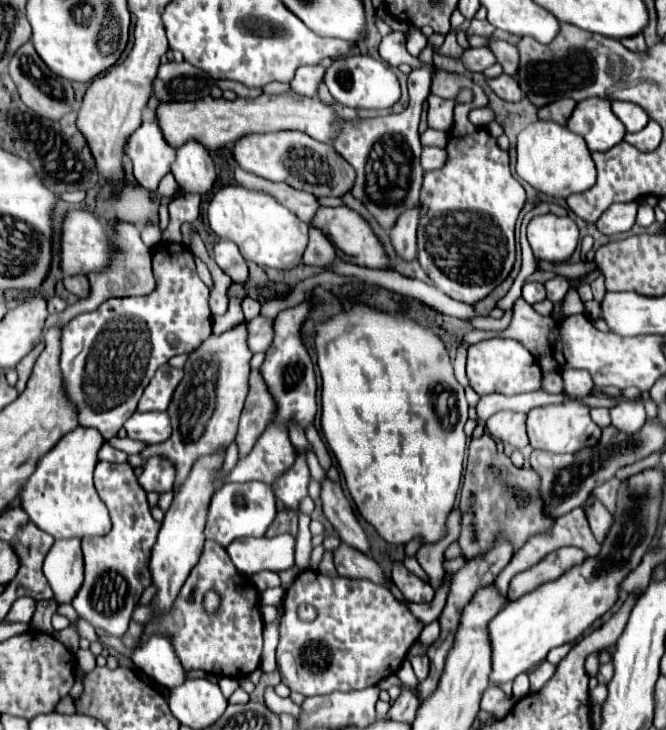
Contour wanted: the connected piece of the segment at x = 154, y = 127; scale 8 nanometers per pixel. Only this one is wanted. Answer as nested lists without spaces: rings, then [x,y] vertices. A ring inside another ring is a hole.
[[[156,119],[142,121],[142,125],[126,139],[124,153],[134,163],[136,181],[148,191],[156,191],[158,181],[170,171],[176,155],[166,143]]]

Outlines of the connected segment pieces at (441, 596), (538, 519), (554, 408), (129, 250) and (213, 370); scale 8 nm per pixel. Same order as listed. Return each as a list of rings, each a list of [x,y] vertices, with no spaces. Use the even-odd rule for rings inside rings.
[[[446,575],[446,581],[444,581],[444,589],[438,589],[436,591],[436,597],[430,601],[430,603],[422,603],[422,605],[416,605],[416,603],[404,603],[412,615],[416,615],[416,619],[420,619],[424,625],[432,623],[438,619],[444,603],[446,603],[446,593],[448,593],[448,575]]]
[[[488,433],[480,439],[472,439],[468,445],[466,473],[456,509],[460,511],[458,545],[466,559],[486,555],[494,549],[498,537],[510,541],[514,551],[518,551],[530,537],[548,533],[554,525],[554,519],[546,515],[540,497],[540,475],[532,469],[514,467],[510,457],[498,453],[496,443]]]
[[[574,399],[564,401],[560,407],[558,405],[544,405],[536,407],[528,413],[526,419],[526,429],[530,437],[530,445],[534,449],[550,451],[550,453],[576,453],[584,447],[590,447],[592,443],[600,441],[602,429],[590,419],[590,409]]]
[[[118,223],[116,229],[118,229],[118,233],[116,233],[118,251],[116,251],[116,257],[112,261],[112,267],[108,267],[102,273],[90,275],[88,277],[90,279],[90,295],[86,299],[80,299],[76,305],[68,307],[66,311],[62,311],[58,315],[50,315],[46,319],[46,329],[54,327],[54,325],[64,327],[72,317],[76,317],[78,313],[84,313],[84,311],[94,311],[106,299],[112,299],[112,297],[132,297],[132,295],[148,295],[148,293],[152,293],[156,289],[156,279],[154,279],[154,273],[152,273],[152,255],[150,255],[150,249],[142,243],[138,227],[130,225],[130,223]]]
[[[242,323],[222,335],[210,335],[184,365],[186,375],[174,391],[174,397],[168,407],[168,413],[172,417],[172,437],[164,443],[148,445],[140,451],[140,457],[144,461],[160,455],[174,463],[174,491],[180,489],[184,479],[190,475],[196,459],[202,459],[204,455],[222,453],[226,451],[230,441],[234,441],[238,417],[248,391],[250,359],[252,353],[246,345],[246,323]]]

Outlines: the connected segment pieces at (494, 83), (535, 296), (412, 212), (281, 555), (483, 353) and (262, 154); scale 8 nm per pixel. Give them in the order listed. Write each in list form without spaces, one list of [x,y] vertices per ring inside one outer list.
[[[502,73],[500,77],[494,77],[494,79],[486,79],[486,83],[504,101],[518,101],[518,99],[522,99],[522,91],[520,91],[518,83],[510,75],[506,75],[506,73]]]
[[[526,283],[526,285],[522,287],[522,297],[524,297],[524,301],[530,303],[530,305],[534,305],[534,303],[538,303],[538,301],[544,301],[544,297],[546,297],[544,285],[542,285],[542,283]]]
[[[420,203],[418,207],[408,209],[404,215],[400,215],[400,221],[396,221],[396,225],[390,229],[392,245],[396,253],[402,255],[406,261],[416,257],[416,229],[420,221],[420,209],[422,209]]]
[[[276,535],[272,539],[236,539],[226,551],[234,567],[244,575],[258,571],[284,571],[294,565],[294,543],[292,535]]]
[[[482,341],[470,347],[466,373],[472,389],[478,395],[488,395],[488,393],[518,395],[542,389],[542,369],[536,357],[520,341]]]
[[[278,131],[264,135],[246,135],[234,147],[234,159],[244,169],[268,181],[288,183],[316,197],[344,197],[352,191],[356,173],[332,145],[320,143],[300,131]]]

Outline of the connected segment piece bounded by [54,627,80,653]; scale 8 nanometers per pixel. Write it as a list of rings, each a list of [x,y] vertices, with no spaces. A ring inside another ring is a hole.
[[[66,627],[64,631],[58,631],[58,633],[54,633],[54,637],[60,641],[60,643],[64,643],[72,653],[76,653],[78,651],[78,635],[76,635],[76,631],[72,629],[72,627]]]

